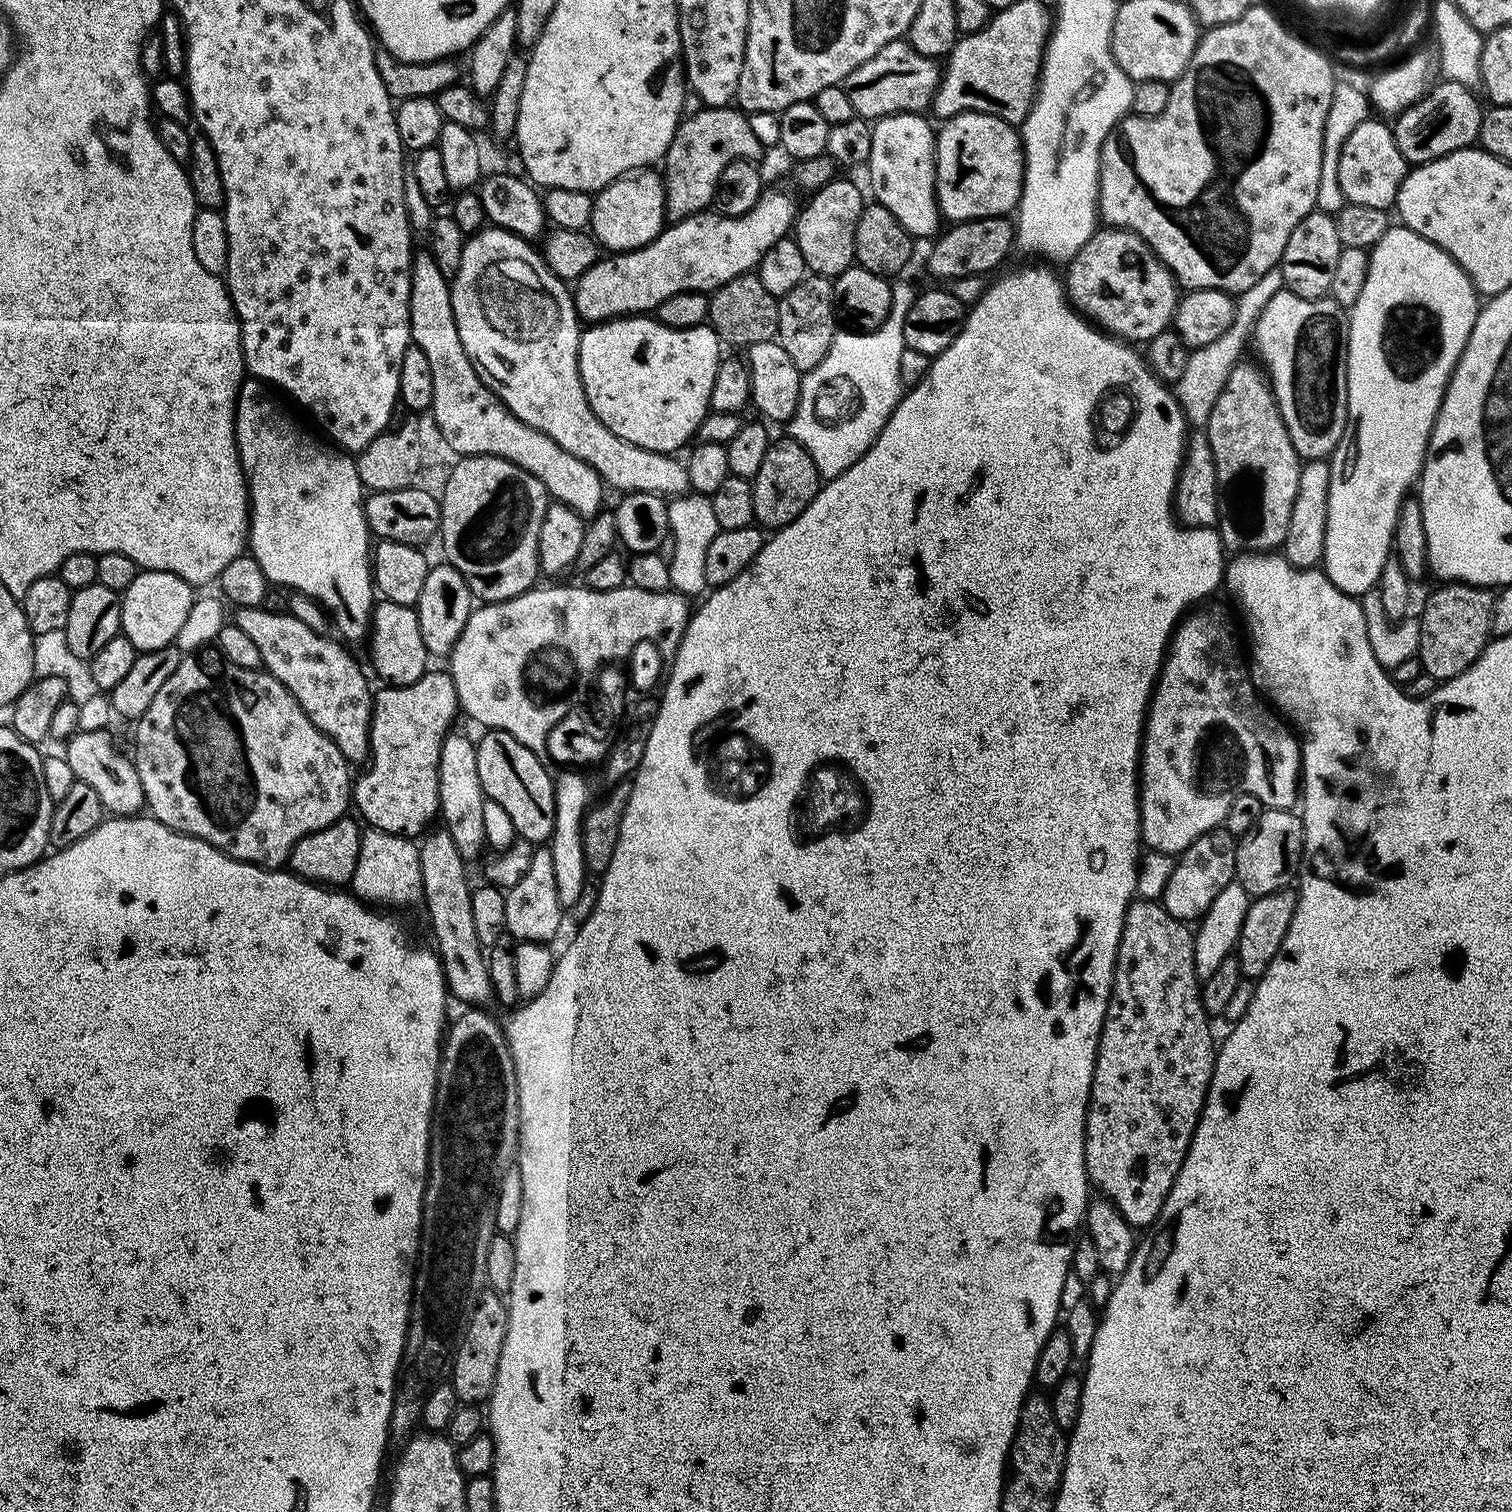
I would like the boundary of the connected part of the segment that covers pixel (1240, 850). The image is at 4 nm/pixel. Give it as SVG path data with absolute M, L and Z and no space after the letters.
M1265 808L1262 818L1237 839L1234 880L1248 891L1249 897L1274 894L1297 879L1304 857L1304 822L1294 813L1286 808Z

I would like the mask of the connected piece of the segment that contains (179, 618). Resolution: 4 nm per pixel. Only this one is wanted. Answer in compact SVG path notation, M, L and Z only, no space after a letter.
M137 571L134 582L130 582L120 601L121 633L130 638L137 653L165 648L175 641L178 630L182 630L182 622L186 622L186 614L190 614L193 599L193 585L173 572Z

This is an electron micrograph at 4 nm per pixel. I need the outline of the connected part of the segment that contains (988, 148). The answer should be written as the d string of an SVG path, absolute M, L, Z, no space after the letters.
M959 112L941 124L944 125L939 125L936 132L936 201L941 217L948 222L1007 217L1019 205L1024 185L1024 146L1019 131L1002 118L985 112Z

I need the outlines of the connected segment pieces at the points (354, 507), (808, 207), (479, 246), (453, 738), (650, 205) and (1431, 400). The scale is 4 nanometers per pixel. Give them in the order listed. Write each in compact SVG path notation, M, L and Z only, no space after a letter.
M245 378L236 395L236 449L248 482L250 505L247 547L258 566L262 566L269 585L284 590L297 588L302 595L317 600L332 615L345 641L360 640L363 636L365 639L372 622L374 581L370 544L368 548L370 533L364 517L366 489L358 478L356 461L351 455L307 436L282 409L276 408L271 394L263 380Z
M839 178L829 180L809 196L812 197L805 204L803 201L796 213L794 239L811 275L835 278L853 267L856 258L854 230L858 230L858 218L862 218L866 196L860 193L854 181Z
M485 226L480 231L471 233L465 239L464 249L462 250L462 266L458 266L458 274L451 277L450 287L452 290L454 322L458 326L458 338L462 338L462 346L466 350L466 354L474 361L477 369L489 381L497 380L501 384L501 388L498 388L498 396L504 407L509 408L522 422L526 422L532 428L537 428L542 434L554 438L554 442L558 442L558 446L562 446L562 450L570 450L570 454L574 454L574 458L582 458L582 462L590 465L609 489L617 488L617 493L620 494L627 494L629 492L657 492L657 494L665 498L685 495L690 488L688 475L684 469L684 464L681 461L676 461L677 457L675 455L666 452L651 452L645 448L634 446L622 438L618 438L618 434L614 434L607 428L596 417L591 406L588 405L588 399L584 393L582 378L580 377L580 334L582 331L582 321L576 314L576 307L572 301L572 292L565 281L560 280L548 269L548 264L544 261L543 255L537 249L535 252L531 246L533 245L527 239L516 235L514 232L509 232L504 228L495 226Z
M453 730L444 738L442 754L438 762L438 794L440 795L440 812L443 827L446 829L451 843L460 851L461 861L468 862L480 852L480 843L485 843L484 809L486 797L482 790L482 782L478 782L478 758L476 744L459 730Z
M637 171L607 184L595 193L590 231L601 249L609 253L632 252L636 248L645 248L665 227L664 178L659 171Z
M1392 226L1377 244L1371 248L1368 254L1368 273L1366 274L1366 286L1362 286L1362 295L1358 302L1350 310L1346 320L1348 334L1348 421L1344 427L1342 438L1338 446L1333 450L1330 463L1326 468L1326 499L1328 502L1328 517L1326 518L1326 538L1324 539L1324 559L1322 571L1328 576L1328 581L1338 590L1342 590L1348 596L1363 597L1364 593L1373 591L1377 587L1380 575L1384 569L1384 563L1390 559L1393 551L1392 535L1394 526L1398 522L1398 510L1402 506L1404 497L1413 491L1414 485L1419 481L1420 471L1424 468L1424 457L1428 455L1428 439L1432 433L1432 427L1436 421L1436 415L1440 409L1440 403L1444 392L1448 388L1448 379L1452 377L1452 371L1460 360L1462 350L1470 338L1470 330L1474 330L1476 316L1482 307L1481 297L1476 287L1470 282L1470 278L1434 242L1422 238L1414 230L1403 226Z

